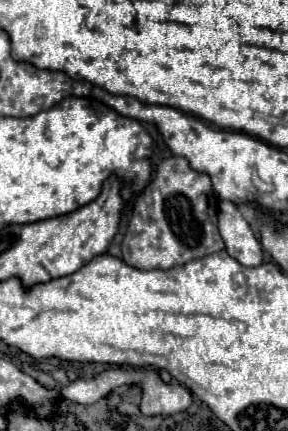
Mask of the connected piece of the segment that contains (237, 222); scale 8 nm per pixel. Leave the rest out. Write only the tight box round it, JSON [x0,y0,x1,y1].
[219,201,263,267]

